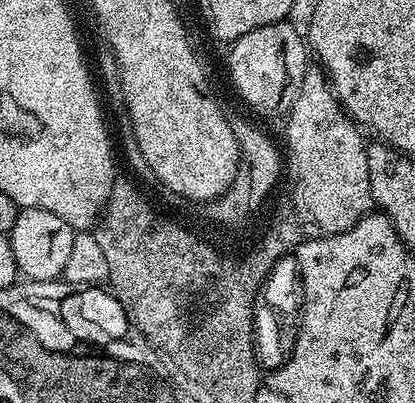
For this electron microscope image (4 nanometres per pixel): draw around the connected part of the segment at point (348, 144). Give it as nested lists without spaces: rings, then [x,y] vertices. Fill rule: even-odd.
[[[314,64],[307,69],[304,84],[300,84],[300,92],[284,121],[286,146],[290,149],[288,170],[294,173],[297,213],[315,222],[323,235],[348,232],[372,210],[366,155],[368,142],[362,139],[363,131],[338,103],[334,87],[321,65]]]

